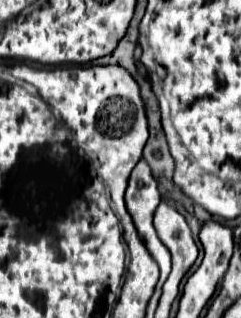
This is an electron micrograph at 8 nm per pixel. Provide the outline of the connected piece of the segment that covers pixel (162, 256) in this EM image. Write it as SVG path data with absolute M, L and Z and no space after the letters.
M139 161L129 177L129 187L125 193L125 203L127 203L127 211L133 217L133 223L139 231L141 241L145 243L145 247L149 249L151 257L157 261L159 269L161 269L161 277L157 283L157 291L153 295L153 301L159 299L159 291L161 285L165 283L169 271L171 271L171 253L169 249L159 241L155 227L153 227L153 213L157 209L157 205L161 203L161 195L157 189L157 183L151 175L151 169L147 165L147 161Z

